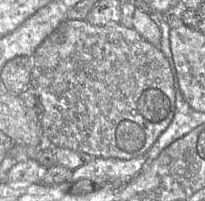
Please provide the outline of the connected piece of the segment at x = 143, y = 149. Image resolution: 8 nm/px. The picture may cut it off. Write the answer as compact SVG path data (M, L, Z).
M65 20L39 45L33 58L34 67L30 85L36 91L43 106L40 123L45 145L87 153L94 158L130 160L145 155L173 120L176 111L176 94L169 62L159 48L143 39L134 28L126 28L115 22L95 26L86 20Z

